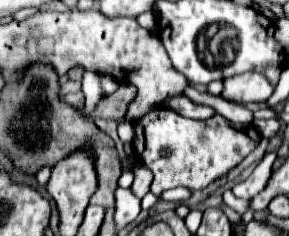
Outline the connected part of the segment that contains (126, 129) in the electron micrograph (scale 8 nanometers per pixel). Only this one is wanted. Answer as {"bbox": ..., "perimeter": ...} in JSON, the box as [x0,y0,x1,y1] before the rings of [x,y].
{"bbox":[117,121,134,144],"perimeter":[[[124,121],[117,127],[117,133],[120,140],[125,144],[132,142],[134,137],[133,123],[129,121]]]}

